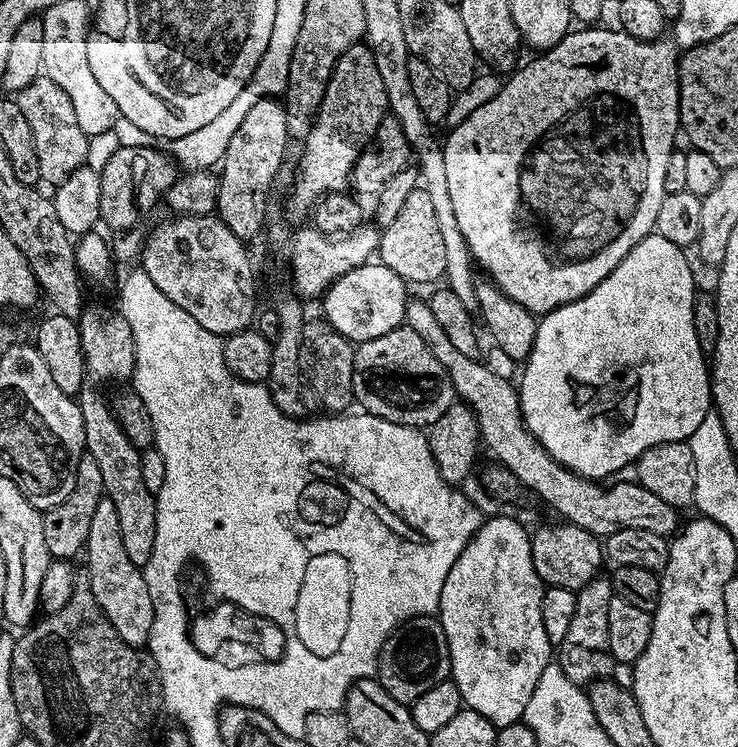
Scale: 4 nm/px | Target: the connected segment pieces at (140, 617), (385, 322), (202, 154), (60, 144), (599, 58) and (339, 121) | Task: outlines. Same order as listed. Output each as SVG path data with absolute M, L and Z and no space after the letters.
M106 498L98 502L90 521L90 538L86 538L82 556L83 559L88 559L86 575L94 594L94 602L98 602L110 626L118 630L118 638L122 638L122 642L126 642L131 648L143 649L153 628L157 627L154 602L150 602L150 586L146 586L141 565L130 562L130 557L126 555L126 545L122 543L122 529L114 502Z
M369 262L361 268L342 274L331 284L322 297L323 319L332 324L334 330L351 342L382 338L390 330L404 324L404 315L410 303L409 285L394 270L385 264Z
M258 70L244 87L242 94L238 94L238 98L234 98L234 102L230 102L230 106L226 106L226 110L222 110L222 114L218 114L218 118L214 118L214 122L202 126L202 130L194 130L194 134L186 134L186 138L174 138L170 141L157 140L156 137L138 130L138 126L134 126L134 122L130 122L130 118L121 115L116 120L111 132L118 134L118 142L121 148L126 146L135 146L136 148L155 147L160 152L167 152L169 156L179 161L184 172L207 172L215 169L223 161L226 146L230 146L230 138L234 138L234 130L238 130L238 126L242 126L242 118L246 118L250 106L254 106L254 102L258 102L264 96L275 97L277 92L278 88L275 88L268 81L268 76L264 73L264 70Z
M41 74L30 82L21 92L15 93L18 110L26 117L30 130L34 133L34 147L38 150L38 170L41 181L46 185L59 186L74 174L74 170L85 167L88 159L88 136L78 126L78 117L74 114L74 105L70 94L58 86L48 76Z
M584 26L581 32L577 30L569 31L567 36L560 39L554 47L541 51L537 60L532 60L528 65L517 67L501 83L500 92L496 96L490 98L485 105L479 106L478 110L474 110L465 121L456 127L453 127L448 133L448 141L443 141L442 147L444 157L446 158L446 183L450 186L450 202L454 205L454 218L458 218L458 230L462 230L462 238L466 238L466 246L470 250L473 261L477 265L480 264L485 268L487 275L493 284L500 288L510 298L514 298L514 302L518 302L522 306L526 306L526 310L537 314L553 312L555 308L566 306L570 302L574 302L578 298L582 298L586 294L590 294L590 290L594 290L594 286L598 286L598 282L602 282L614 270L614 266L618 266L618 262L622 262L622 258L626 258L626 254L630 254L630 250L638 242L642 242L642 238L653 235L656 219L658 218L658 206L662 206L662 198L666 194L664 191L664 183L666 182L666 162L670 162L670 154L677 147L676 132L681 131L680 126L680 82L678 79L678 56L672 53L670 49L664 45L664 42L653 42L650 40L635 40L623 30L612 28L600 28L601 26Z
M357 46L344 53L332 71L310 134L302 141L298 161L300 173L288 196L288 208L294 215L307 217L315 209L316 201L328 192L349 191L357 158L373 143L378 126L389 112L386 86L382 86L382 74L378 74L374 54L366 46Z

